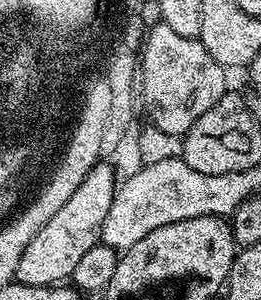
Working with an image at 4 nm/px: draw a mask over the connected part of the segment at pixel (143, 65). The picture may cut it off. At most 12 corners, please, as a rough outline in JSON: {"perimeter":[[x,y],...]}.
{"perimeter":[[163,21],[138,60],[147,122],[183,137],[226,68]]}

